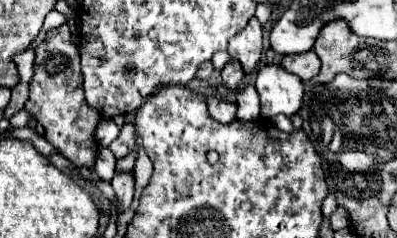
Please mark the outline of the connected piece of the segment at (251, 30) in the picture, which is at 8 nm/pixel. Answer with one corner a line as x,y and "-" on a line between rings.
252,17
248,25
230,39
228,53
242,63
244,73
250,73
256,67
262,55
262,25
256,17

